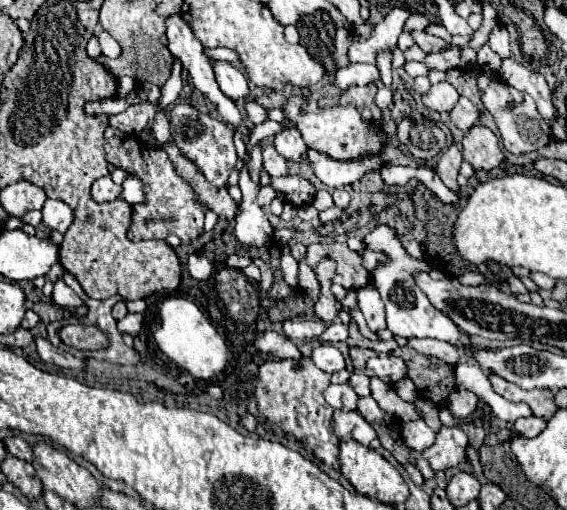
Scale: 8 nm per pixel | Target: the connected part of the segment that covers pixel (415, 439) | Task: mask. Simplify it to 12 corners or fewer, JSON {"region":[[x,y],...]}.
{"region":[[425,420],[401,424],[401,438],[423,452],[435,442]]}

